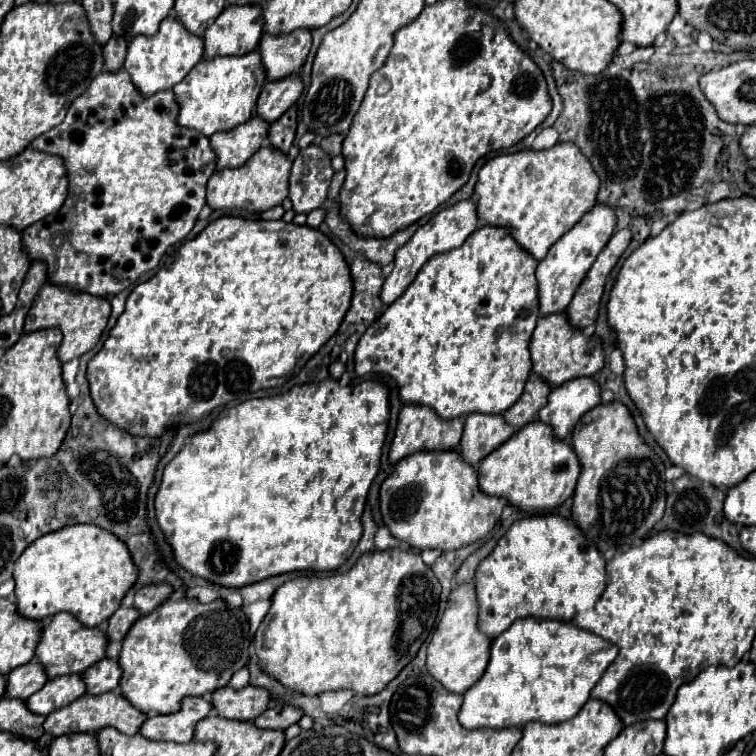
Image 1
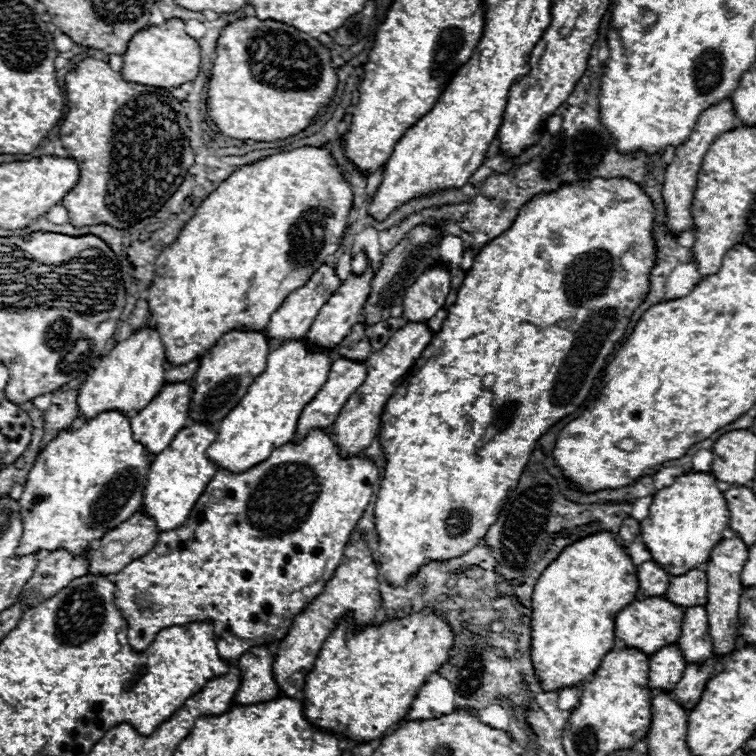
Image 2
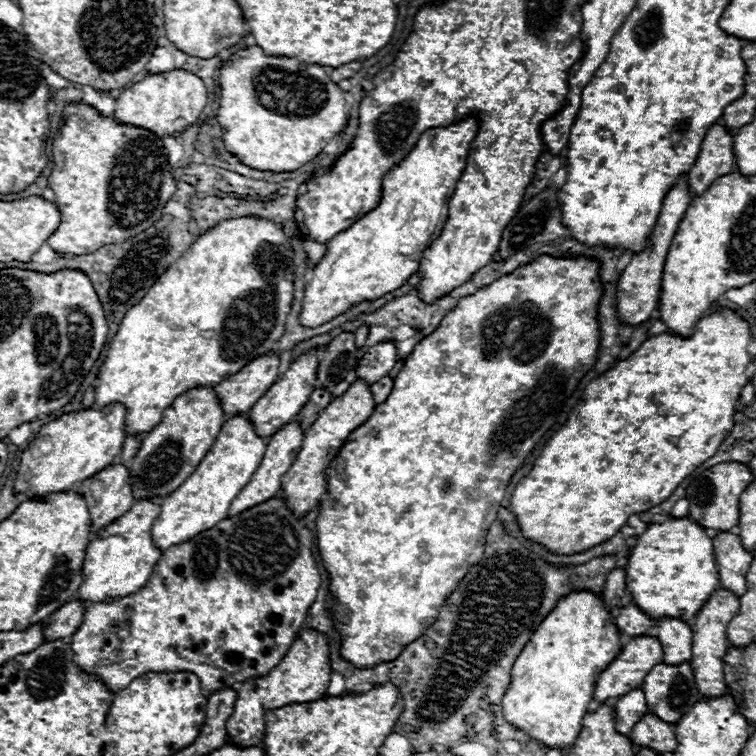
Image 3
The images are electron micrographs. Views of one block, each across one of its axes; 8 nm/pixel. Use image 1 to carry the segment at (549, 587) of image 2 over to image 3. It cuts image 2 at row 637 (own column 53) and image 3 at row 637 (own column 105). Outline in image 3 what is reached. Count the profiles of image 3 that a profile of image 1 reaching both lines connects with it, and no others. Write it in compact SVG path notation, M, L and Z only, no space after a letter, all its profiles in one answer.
M578 590L568 594L568 598L560 598L548 618L540 622L540 626L536 626L532 638L514 662L508 692L502 698L506 720L512 722L516 728L530 732L532 740L540 742L542 746L572 746L582 728L582 716L588 712L588 704L592 702L596 678L620 654L620 650L622 634L616 628L614 618L606 610L606 604L600 596L586 590Z

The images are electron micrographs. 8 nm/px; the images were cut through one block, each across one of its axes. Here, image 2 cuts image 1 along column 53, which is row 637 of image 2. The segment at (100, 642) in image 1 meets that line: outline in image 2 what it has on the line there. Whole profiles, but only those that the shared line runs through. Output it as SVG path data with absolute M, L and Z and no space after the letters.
M642 598L634 600L624 608L616 618L616 638L624 640L626 646L640 648L648 656L660 650L662 646L668 646L680 638L682 632L682 620L684 620L684 608L672 604L668 598Z

